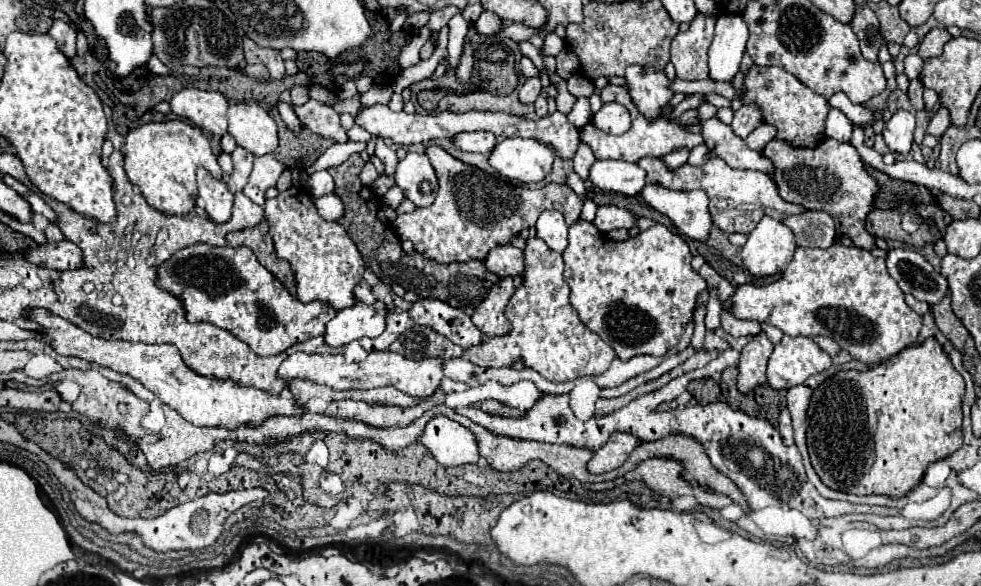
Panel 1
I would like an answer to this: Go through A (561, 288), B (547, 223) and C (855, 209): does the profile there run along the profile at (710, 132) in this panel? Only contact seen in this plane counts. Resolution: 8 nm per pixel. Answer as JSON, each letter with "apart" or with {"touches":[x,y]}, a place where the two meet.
{"A":"apart","B":"apart","C":{"touches":[770,161]}}

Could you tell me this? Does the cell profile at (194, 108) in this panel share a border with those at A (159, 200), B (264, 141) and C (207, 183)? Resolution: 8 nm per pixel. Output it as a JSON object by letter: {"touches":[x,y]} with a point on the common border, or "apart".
{"A":{"touches":[192,123]},"B":{"touches":[226,117]},"C":"apart"}

